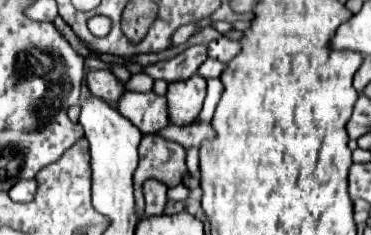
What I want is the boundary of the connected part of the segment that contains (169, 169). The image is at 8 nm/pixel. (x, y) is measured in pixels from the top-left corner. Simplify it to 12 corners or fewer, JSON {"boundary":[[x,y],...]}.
{"boundary":[[143,136],[134,173],[137,214],[143,212],[143,184],[183,184],[185,148]]}

